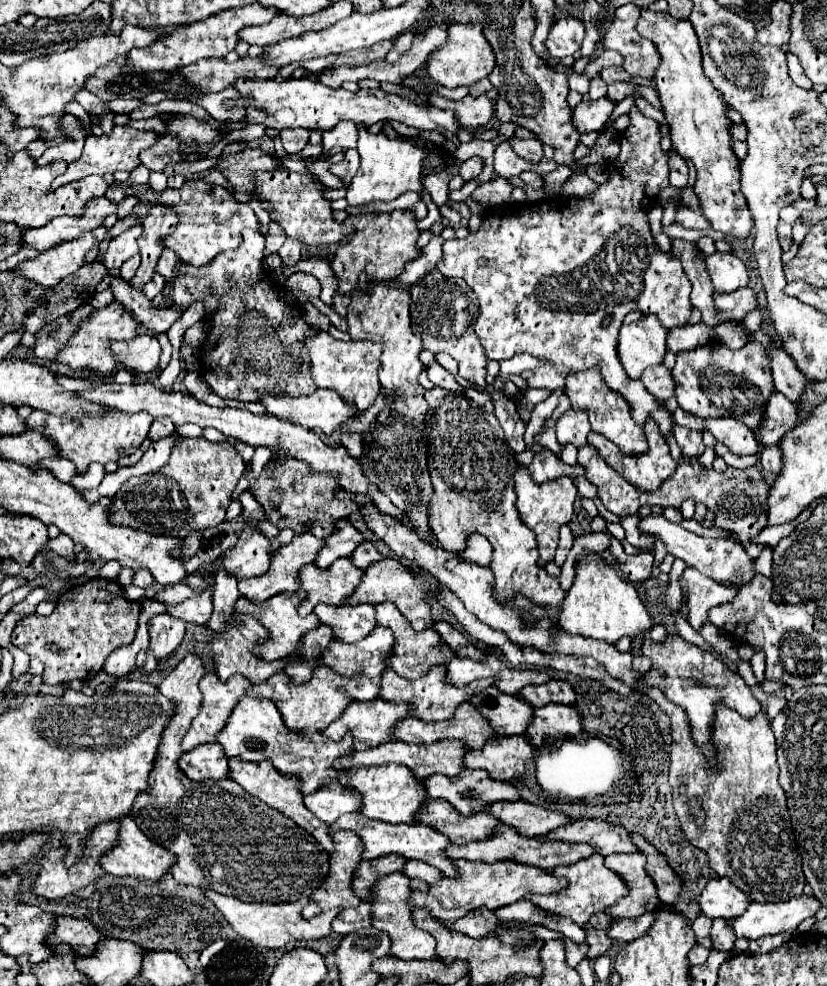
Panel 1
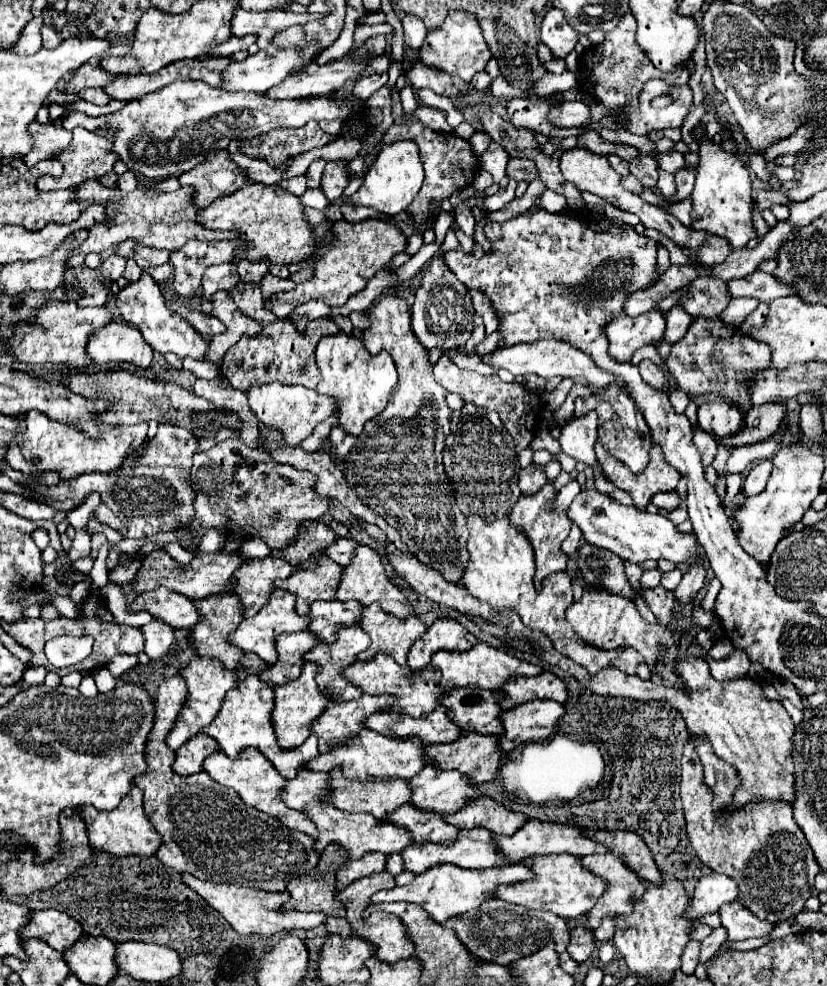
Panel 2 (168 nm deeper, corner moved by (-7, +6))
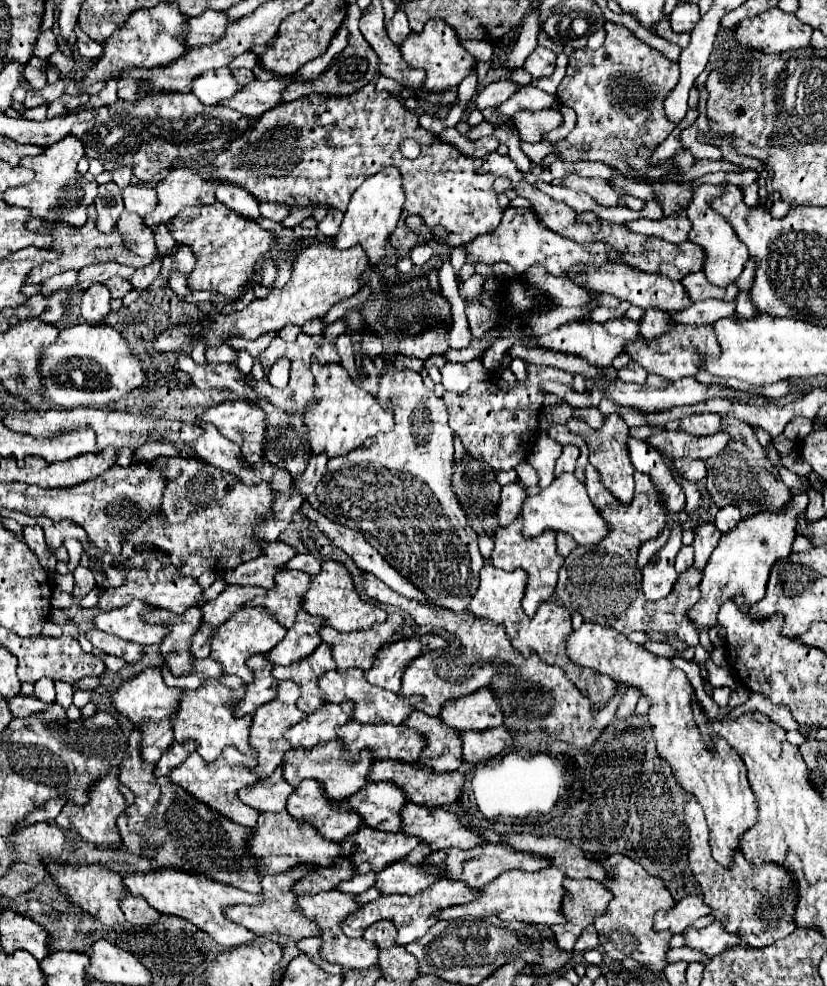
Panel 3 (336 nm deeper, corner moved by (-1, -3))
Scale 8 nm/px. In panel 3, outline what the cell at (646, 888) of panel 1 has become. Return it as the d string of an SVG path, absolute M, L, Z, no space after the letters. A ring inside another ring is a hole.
M565 879L563 887L571 893L571 901L563 905L563 911L567 913L567 925L553 925L553 933L557 937L557 943L563 951L571 951L577 937L583 933L587 925L593 923L595 917L603 915L607 911L607 905L613 897L613 893L595 879Z

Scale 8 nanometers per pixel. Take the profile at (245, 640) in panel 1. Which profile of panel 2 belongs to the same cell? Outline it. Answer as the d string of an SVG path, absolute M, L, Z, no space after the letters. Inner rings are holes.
M229 594L229 596L209 596L209 600L197 600L195 602L195 608L197 612L201 612L203 620L199 620L193 630L191 630L191 642L195 646L195 652L199 656L209 656L209 658L215 658L221 662L221 666L225 666L227 670L235 670L235 666L239 664L243 652L235 646L231 646L227 642L227 634L233 632L239 622L241 622L241 604L237 602L239 598Z

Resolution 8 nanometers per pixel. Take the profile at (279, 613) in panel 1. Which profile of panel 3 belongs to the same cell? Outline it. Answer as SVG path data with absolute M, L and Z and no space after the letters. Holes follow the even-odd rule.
M245 607L235 617L231 617L231 621L227 621L227 625L223 625L223 629L219 629L219 633L213 637L211 657L223 663L225 673L237 675L249 685L253 681L253 675L247 667L247 659L255 653L269 653L285 637L285 633L287 629L277 621L277 617L269 609Z

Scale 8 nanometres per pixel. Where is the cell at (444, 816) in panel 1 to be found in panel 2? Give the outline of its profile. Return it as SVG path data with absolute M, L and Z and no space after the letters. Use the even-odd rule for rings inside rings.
M411 804L399 806L387 818L387 822L397 824L399 828L405 828L411 834L411 840L415 844L423 844L423 842L453 844L453 840L457 838L457 832L459 832L451 824L445 824L445 820L443 820L441 814L421 812L421 810L413 808Z

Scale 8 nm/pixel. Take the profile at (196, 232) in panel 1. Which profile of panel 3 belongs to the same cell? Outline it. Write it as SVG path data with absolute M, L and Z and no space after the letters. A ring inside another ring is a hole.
M95 205L87 207L87 219L89 221L83 227L69 227L69 225L61 225L61 223L57 223L57 227L49 227L49 223L45 219L33 219L33 221L27 223L27 227L31 231L37 231L37 233L49 233L51 231L51 235L53 235L51 247L63 251L63 257L59 257L57 263L39 265L39 269L31 271L31 277L27 277L27 283L39 283L39 281L45 281L45 279L49 279L49 277L53 277L57 273L63 273L63 271L69 271L69 269L83 269L85 265L99 263L99 261L117 261L117 263L131 265L131 267L143 267L143 265L149 263L147 259L139 257L129 247L125 247L125 243L121 239L121 233L117 231L117 227L113 227L111 233L101 233L97 229L97 211L95 211Z

